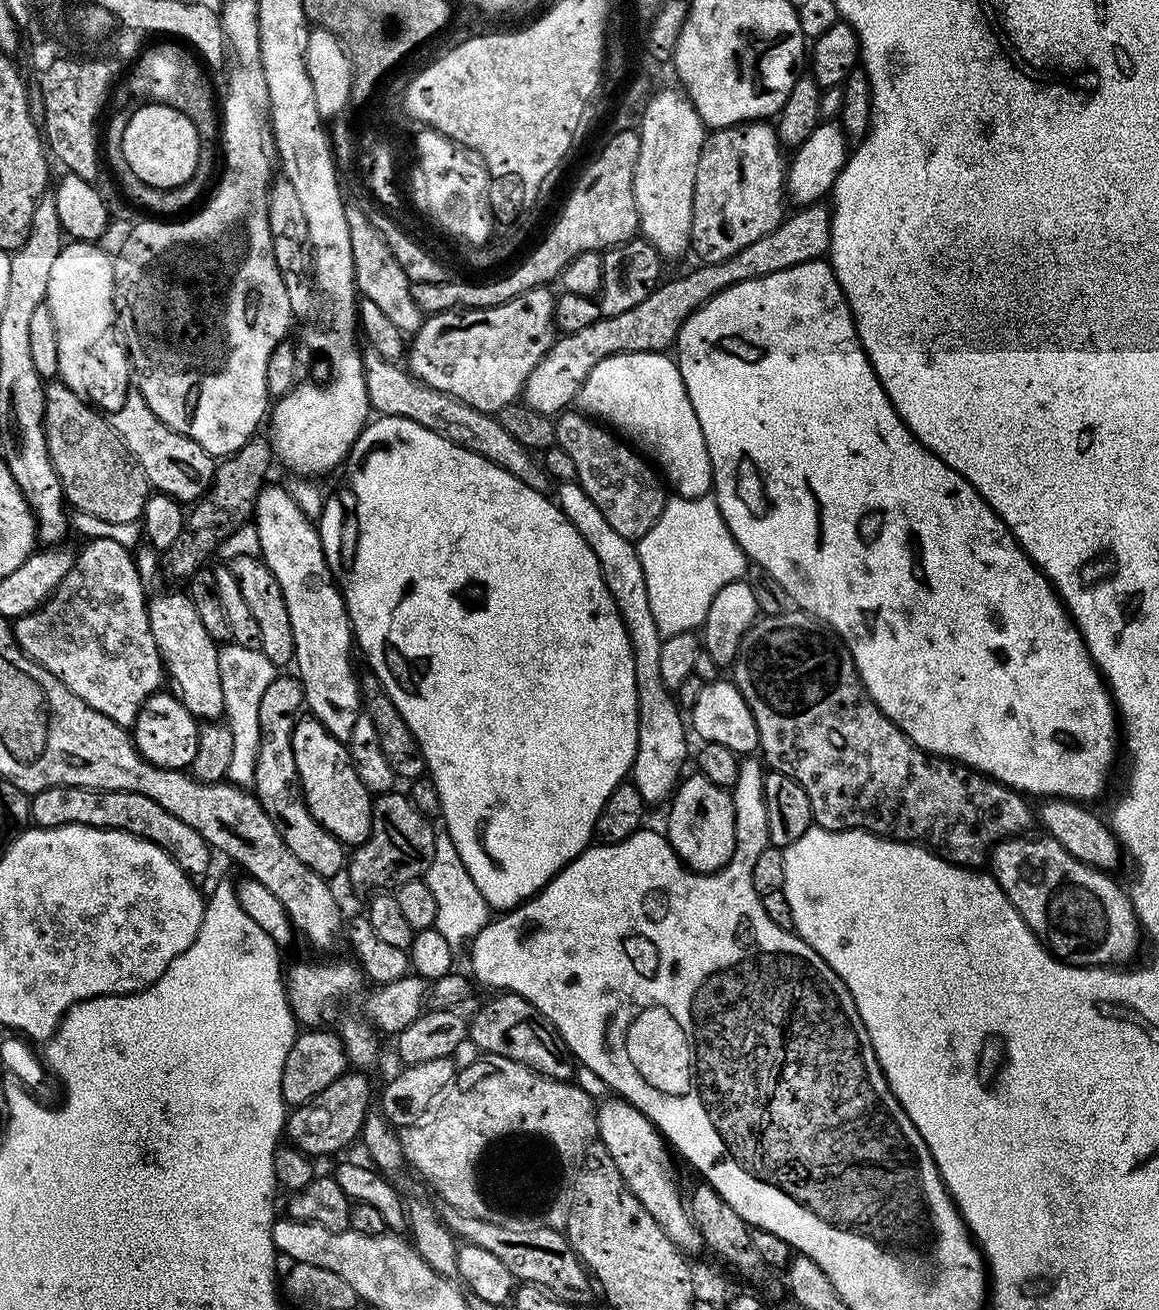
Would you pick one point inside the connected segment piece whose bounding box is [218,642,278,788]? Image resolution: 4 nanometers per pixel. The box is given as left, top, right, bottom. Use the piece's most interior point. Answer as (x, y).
(245, 672)

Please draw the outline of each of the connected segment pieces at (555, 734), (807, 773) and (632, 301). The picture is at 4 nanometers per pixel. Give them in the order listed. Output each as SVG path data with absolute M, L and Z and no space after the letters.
M380 416L367 423L361 430L360 436L354 441L352 449L348 452L347 466L348 469L344 472L344 485L329 500L327 497L323 501L318 513L318 527L328 569L335 576L336 583L340 586L340 592L344 596L344 605L352 623L355 647L359 651L360 648L364 651L364 656L368 659L367 667L380 679L380 685L384 687L384 692L390 694L390 702L394 702L394 706L398 706L398 714L402 714L402 718L406 718L406 726L410 726L410 734L414 734L414 738L418 742L427 775L438 790L440 816L442 821L444 820L443 831L450 834L450 838L454 842L454 850L458 850L458 855L461 856L462 863L466 865L466 870L470 870L470 878L474 878L474 886L478 886L482 898L486 898L489 909L511 910L536 895L540 889L545 888L569 862L593 843L598 814L602 814L602 806L606 802L606 798L610 798L612 791L619 784L625 783L626 777L629 775L636 757L636 743L638 742L638 694L634 682L634 654L630 646L630 638L626 634L626 626L618 614L618 606L614 606L614 598L610 598L610 590L606 590L606 582L602 578L598 558L594 558L594 550L590 550L590 546L586 546L582 534L578 534L578 530L574 530L574 526L562 514L560 505L545 493L526 486L526 482L514 478L514 474L502 470L494 462L466 450L462 444L455 444L442 438L442 434L434 434L434 430L426 430L426 426L418 426L418 422L410 422L410 418Z
M791 610L792 612L780 612L777 616L761 615L752 629L742 638L740 649L734 663L731 665L730 679L736 685L736 689L746 698L746 706L750 706L750 714L754 714L754 722L758 726L758 738L760 739L759 751L764 752L762 760L771 771L781 772L798 782L802 790L806 790L806 798L810 798L810 810L812 822L817 828L825 828L831 832L873 832L875 836L882 836L886 840L901 840L904 844L919 844L930 852L936 853L951 864L958 864L962 868L979 869L980 864L989 859L992 848L999 840L1007 840L1009 836L1018 836L1029 831L1034 824L1034 808L1027 804L1021 793L1014 788L1007 788L999 784L990 776L976 771L975 768L967 768L965 764L957 764L955 760L949 760L942 756L933 756L923 752L918 745L906 733L896 725L878 705L869 698L864 689L864 683L860 681L860 675L856 669L856 663L852 661L852 655L848 652L843 640L828 627L827 624L816 619L815 616L803 610Z
M633 238L625 244L617 244L615 248L607 249L606 256L610 261L610 270L605 271L604 283L598 293L600 308L590 296L579 296L566 291L561 291L556 296L556 327L561 333L583 330L585 326L590 326L590 322L598 322L601 316L613 316L631 310L633 306L638 306L638 302L650 298L652 291L660 287L662 261L658 250L654 250L654 246L650 246L647 240Z

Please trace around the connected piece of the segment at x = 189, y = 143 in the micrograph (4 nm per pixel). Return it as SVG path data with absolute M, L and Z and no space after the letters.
M144 102L140 109L128 117L128 125L122 138L122 150L130 170L142 178L145 186L152 190L176 190L184 184L200 163L200 139L194 122L178 110L165 104Z

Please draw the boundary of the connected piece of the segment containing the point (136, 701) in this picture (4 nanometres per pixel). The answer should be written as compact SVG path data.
M110 538L89 539L85 548L75 553L72 569L39 608L14 620L16 643L31 660L35 660L54 678L58 678L86 706L94 706L116 724L131 729L135 725L140 707L166 680L160 651L150 634L150 618L146 586L140 580L133 553L111 541Z

